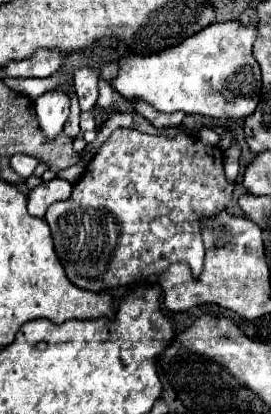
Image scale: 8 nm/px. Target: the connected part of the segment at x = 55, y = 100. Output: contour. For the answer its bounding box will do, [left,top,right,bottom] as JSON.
[35,91,69,139]

